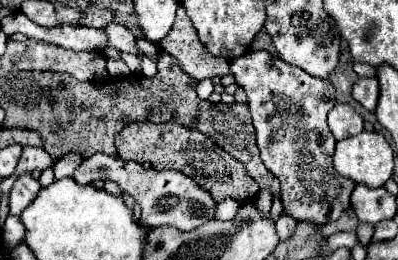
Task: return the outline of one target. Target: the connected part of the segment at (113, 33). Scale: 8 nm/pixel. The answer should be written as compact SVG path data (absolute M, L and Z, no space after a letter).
M110 23L104 31L108 33L108 45L114 45L120 51L130 53L130 55L136 55L136 57L142 55L140 49L136 47L136 37L126 27L122 27L118 23Z

